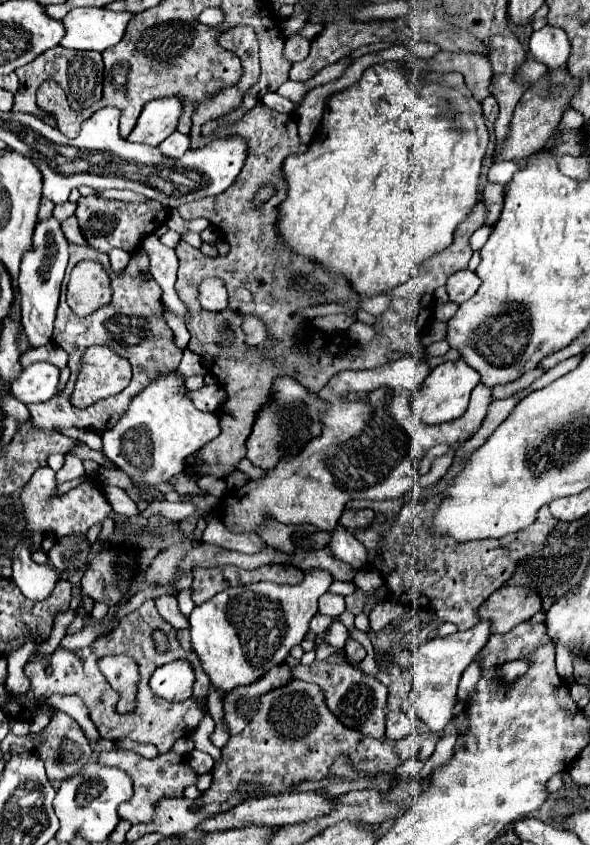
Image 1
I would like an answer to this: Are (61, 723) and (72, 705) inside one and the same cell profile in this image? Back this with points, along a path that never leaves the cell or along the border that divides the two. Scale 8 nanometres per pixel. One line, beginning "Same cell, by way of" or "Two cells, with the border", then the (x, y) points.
Two cells, with the border (56, 710), (60, 709), (76, 720), (91, 744)

